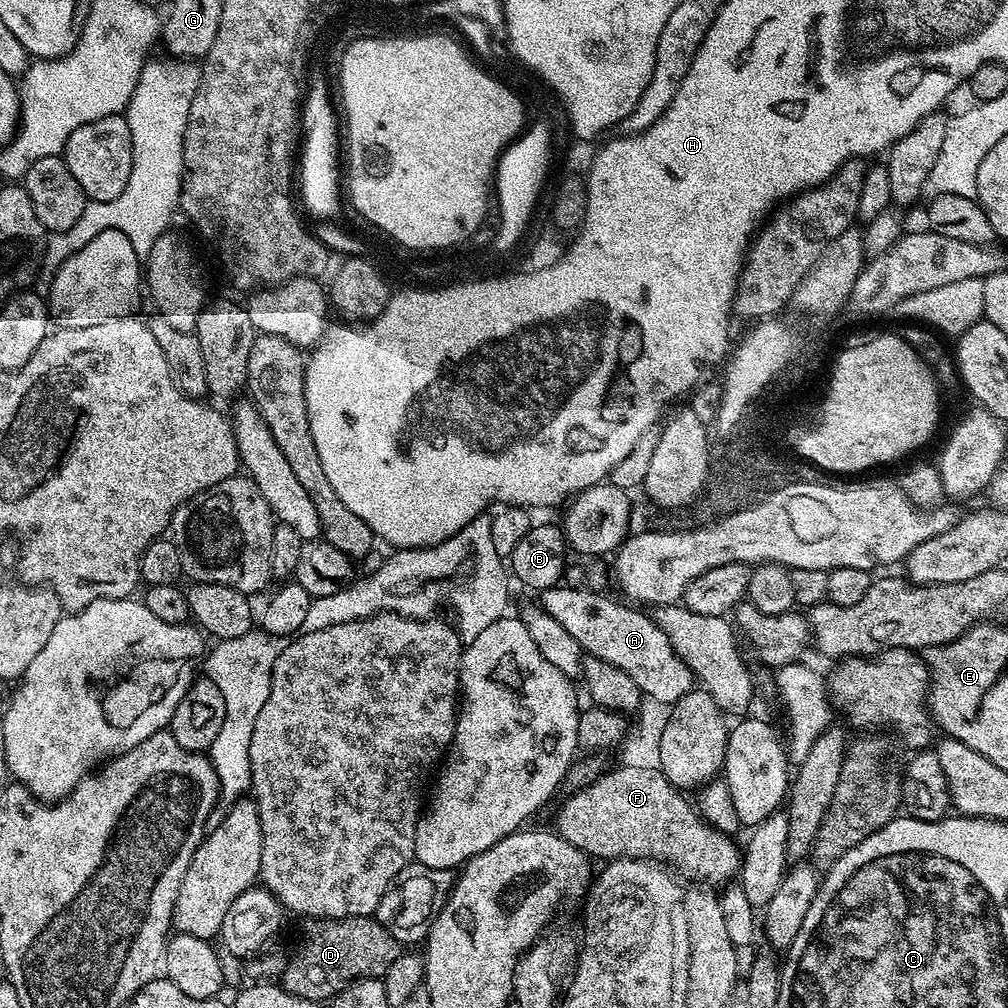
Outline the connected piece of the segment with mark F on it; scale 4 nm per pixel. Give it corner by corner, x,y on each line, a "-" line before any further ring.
620,764
613,772
605,771
595,782
575,789
571,795
561,806
554,828
563,840
579,848
589,858
597,856
600,862
625,858
651,858
656,862
673,860
685,872
685,877
695,878
709,885
724,884
731,876
733,879
739,873
742,863
741,845
736,845
737,841
724,832
709,828
704,823
704,817
694,807
693,801
691,804
684,797
687,795
672,785
661,770
645,770

